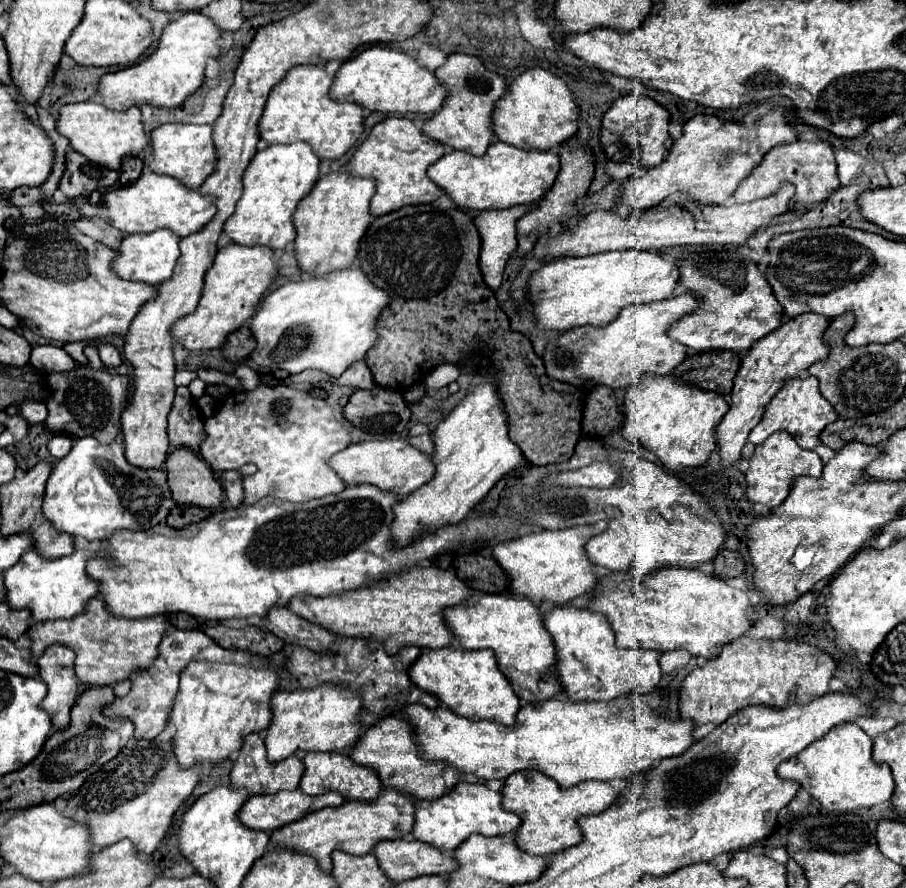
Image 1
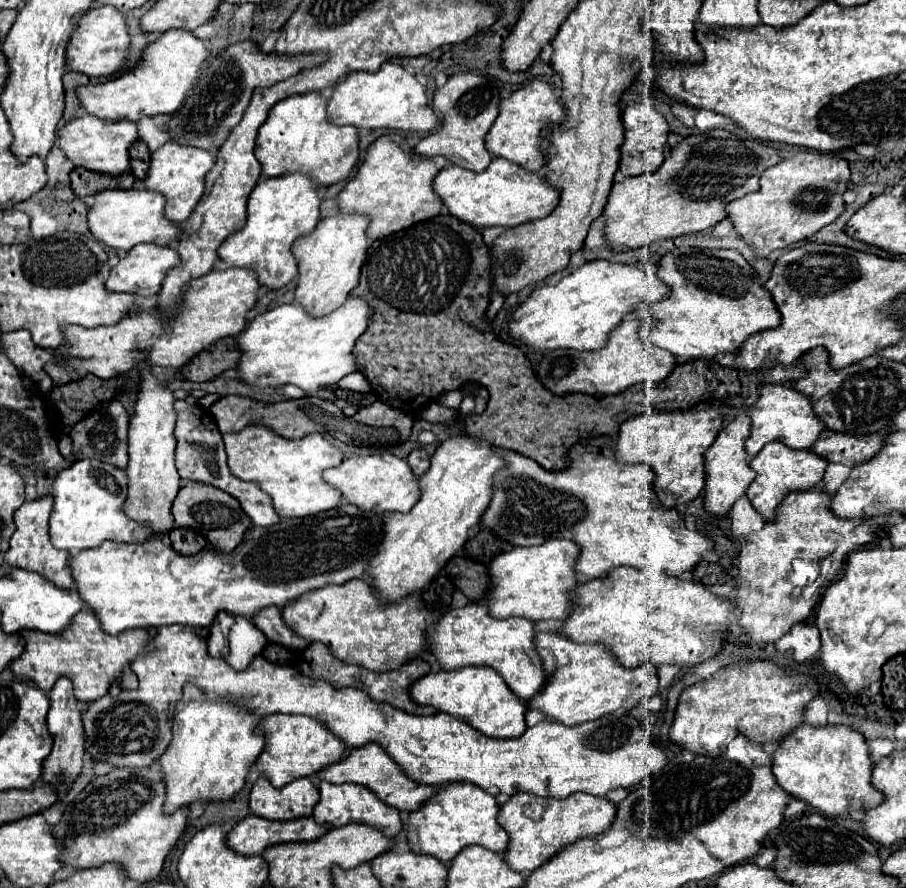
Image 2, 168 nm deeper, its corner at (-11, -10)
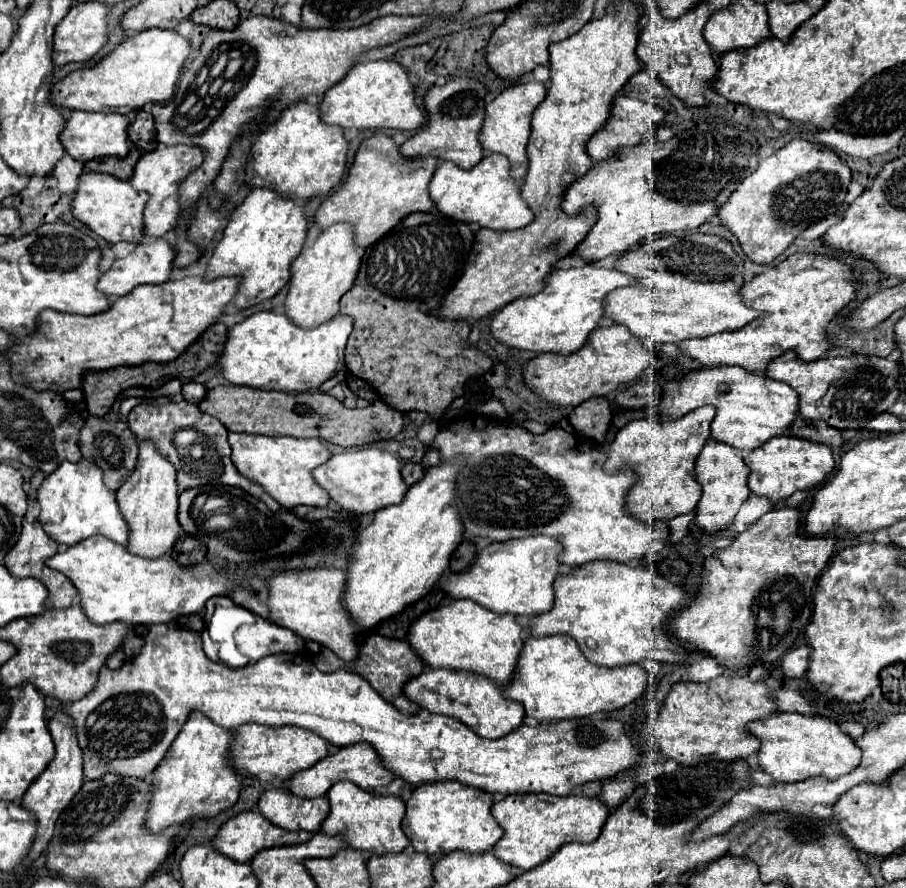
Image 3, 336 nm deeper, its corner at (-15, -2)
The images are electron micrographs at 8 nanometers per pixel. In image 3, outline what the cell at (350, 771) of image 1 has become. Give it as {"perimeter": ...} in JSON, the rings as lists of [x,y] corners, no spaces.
{"perimeter":[[[336,782],[328,790],[330,800],[330,812],[328,818],[322,822],[324,834],[346,834],[346,842],[352,848],[368,850],[374,854],[386,854],[386,852],[402,852],[410,842],[404,834],[400,822],[404,818],[404,802],[398,796],[376,796],[370,792],[364,792],[352,782]]]}

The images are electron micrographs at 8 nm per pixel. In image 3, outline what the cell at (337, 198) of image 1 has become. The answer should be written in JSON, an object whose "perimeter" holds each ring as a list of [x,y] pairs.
{"perimeter":[[[350,222],[332,224],[324,230],[312,246],[304,246],[292,262],[290,290],[286,296],[286,314],[304,328],[314,328],[340,312],[340,298],[352,288],[360,268],[360,252],[356,246],[356,234]]]}

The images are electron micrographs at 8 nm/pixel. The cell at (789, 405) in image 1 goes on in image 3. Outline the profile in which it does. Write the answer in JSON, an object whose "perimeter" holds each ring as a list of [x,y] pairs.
{"perimeter":[[[718,366],[708,370],[692,370],[680,382],[670,382],[664,388],[658,412],[662,420],[676,420],[704,404],[716,406],[712,422],[712,438],[736,446],[738,450],[754,450],[774,436],[788,434],[792,422],[798,418],[798,394],[784,382],[746,372],[738,366]]]}

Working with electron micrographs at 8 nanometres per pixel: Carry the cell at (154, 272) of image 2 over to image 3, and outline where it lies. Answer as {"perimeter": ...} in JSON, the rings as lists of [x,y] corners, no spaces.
{"perimeter":[[[156,238],[150,242],[140,242],[134,252],[130,252],[126,258],[120,258],[112,264],[108,272],[104,272],[98,280],[98,290],[108,296],[126,296],[140,284],[162,284],[170,280],[170,270],[174,266],[174,250],[164,238]]]}

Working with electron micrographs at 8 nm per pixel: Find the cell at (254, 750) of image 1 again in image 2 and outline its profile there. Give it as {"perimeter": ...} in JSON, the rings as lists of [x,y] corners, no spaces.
{"perimeter":[[[260,776],[250,792],[250,810],[270,820],[292,820],[312,816],[318,800],[318,788],[310,778],[298,778],[284,788],[274,788]]]}

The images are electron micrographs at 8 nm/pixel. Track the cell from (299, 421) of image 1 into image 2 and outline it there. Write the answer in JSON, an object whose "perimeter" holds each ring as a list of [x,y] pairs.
{"perimeter":[[[246,426],[238,434],[224,434],[230,472],[246,482],[256,482],[274,502],[274,510],[282,518],[302,518],[340,504],[342,496],[322,480],[326,468],[338,466],[344,456],[322,434],[308,434],[302,440],[286,440],[264,426]]]}

